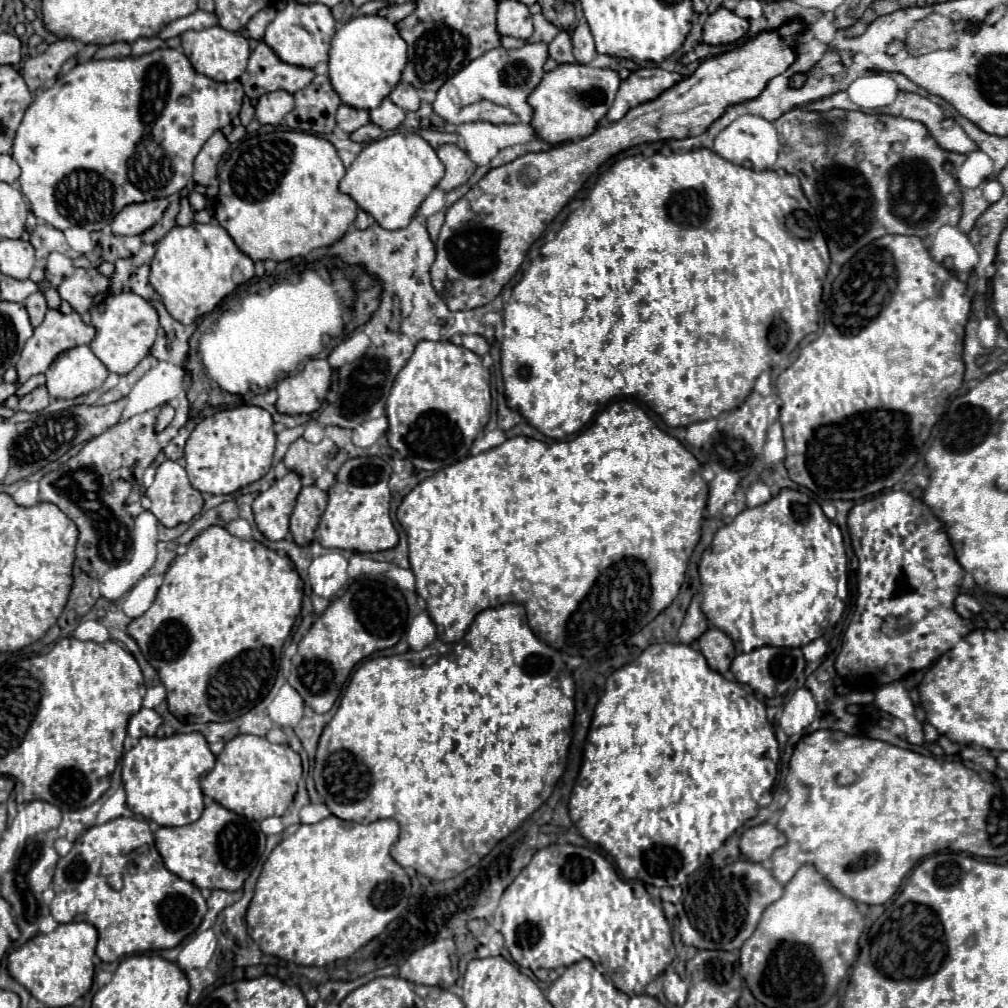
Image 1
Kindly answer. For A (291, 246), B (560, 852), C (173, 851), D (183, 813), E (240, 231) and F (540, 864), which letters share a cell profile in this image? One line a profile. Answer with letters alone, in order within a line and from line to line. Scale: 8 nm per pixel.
A E
B F
C
D

